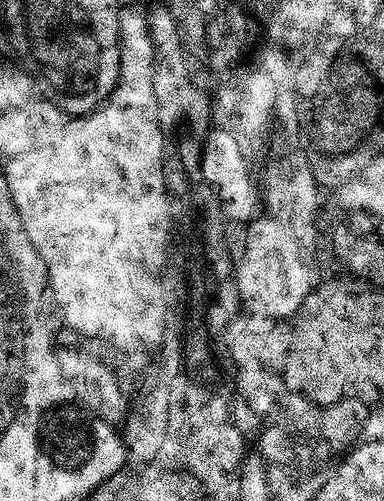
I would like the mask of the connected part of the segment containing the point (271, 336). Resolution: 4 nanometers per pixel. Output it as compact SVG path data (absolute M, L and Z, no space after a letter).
M252 313L238 314L223 332L223 343L227 348L227 355L229 351L230 357L233 358L232 370L235 372L235 398L231 414L234 423L243 433L256 432L283 393L289 333L290 328L284 322Z

